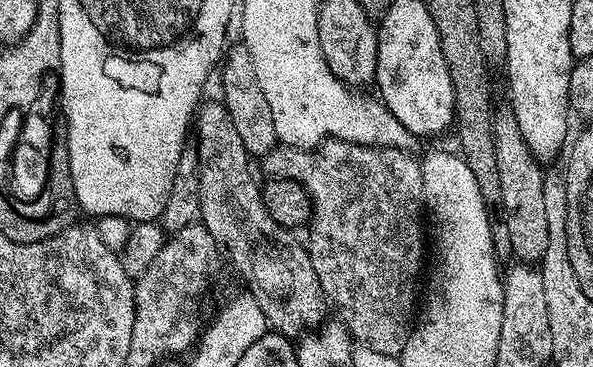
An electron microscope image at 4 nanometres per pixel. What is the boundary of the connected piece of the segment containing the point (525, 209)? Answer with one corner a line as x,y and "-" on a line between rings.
498,105
493,111
495,160
499,164
499,180
503,184
499,210
506,214
502,215
507,224
513,258
525,264
537,264
543,252
547,252
547,215
543,204
543,184
547,174
531,148
527,148
527,140
523,140
523,132
519,132
519,120
512,105
504,105

